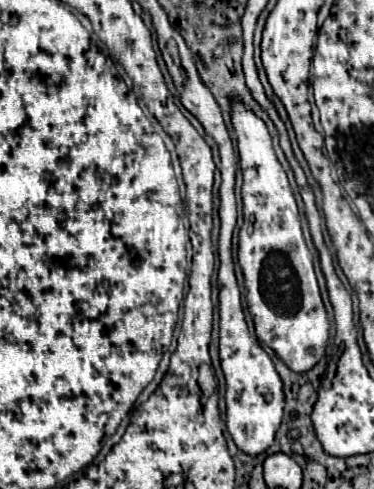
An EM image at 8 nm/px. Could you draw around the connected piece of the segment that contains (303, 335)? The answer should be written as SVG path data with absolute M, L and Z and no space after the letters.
M231 99L229 105L243 169L239 265L245 277L247 305L255 333L291 371L309 371L325 355L330 324L313 271L311 251L301 233L299 209L287 175L275 157L265 121L237 99Z

